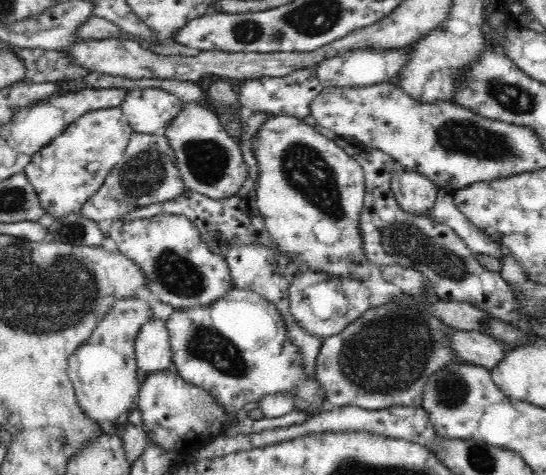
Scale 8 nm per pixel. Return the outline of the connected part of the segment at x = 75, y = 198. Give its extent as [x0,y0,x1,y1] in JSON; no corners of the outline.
[24,106,133,219]

